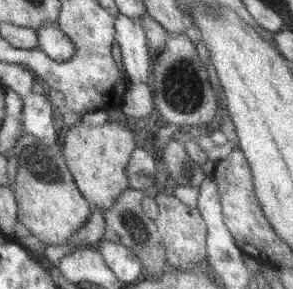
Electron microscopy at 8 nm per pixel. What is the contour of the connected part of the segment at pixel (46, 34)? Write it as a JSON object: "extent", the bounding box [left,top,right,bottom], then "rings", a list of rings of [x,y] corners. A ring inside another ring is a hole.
{"extent":[35,23,75,63],"rings":[[[57,23],[46,24],[35,31],[39,42],[38,49],[45,51],[51,59],[57,59],[58,62],[63,63],[75,54],[73,41],[60,31]]]}

